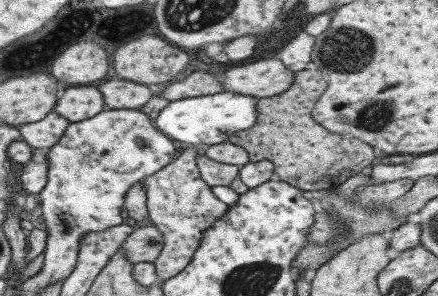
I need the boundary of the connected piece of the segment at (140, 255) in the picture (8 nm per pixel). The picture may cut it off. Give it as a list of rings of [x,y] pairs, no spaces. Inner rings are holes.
[[[135,226],[132,232],[126,236],[126,240],[120,244],[119,249],[124,251],[126,259],[130,263],[154,262],[164,246],[164,240],[160,231],[154,226]]]

